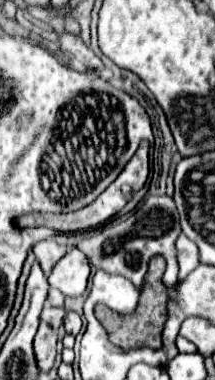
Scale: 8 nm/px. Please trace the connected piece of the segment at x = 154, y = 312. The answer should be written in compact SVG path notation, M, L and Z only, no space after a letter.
M155 257L149 263L145 285L141 289L141 301L139 301L139 307L137 307L137 311L133 315L119 315L119 313L111 311L107 305L97 305L95 307L95 317L107 329L109 341L113 345L117 345L121 349L137 349L137 347L159 349L163 327L165 327L165 321L167 321L167 301L169 301L167 299L169 289L161 281L163 273L165 273L165 261L163 261L163 257Z

